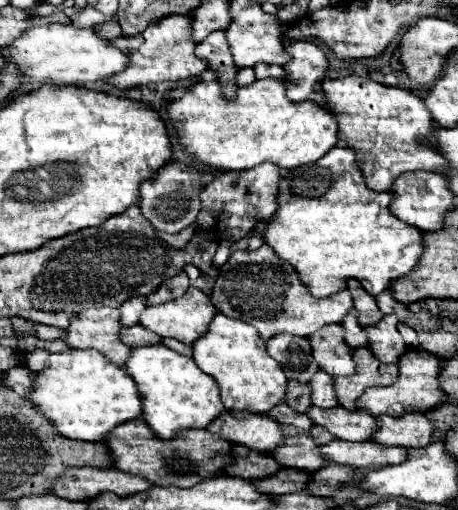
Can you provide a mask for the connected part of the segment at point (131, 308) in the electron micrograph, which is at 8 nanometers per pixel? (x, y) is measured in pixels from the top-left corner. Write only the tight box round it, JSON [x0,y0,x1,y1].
[119,297,147,327]

